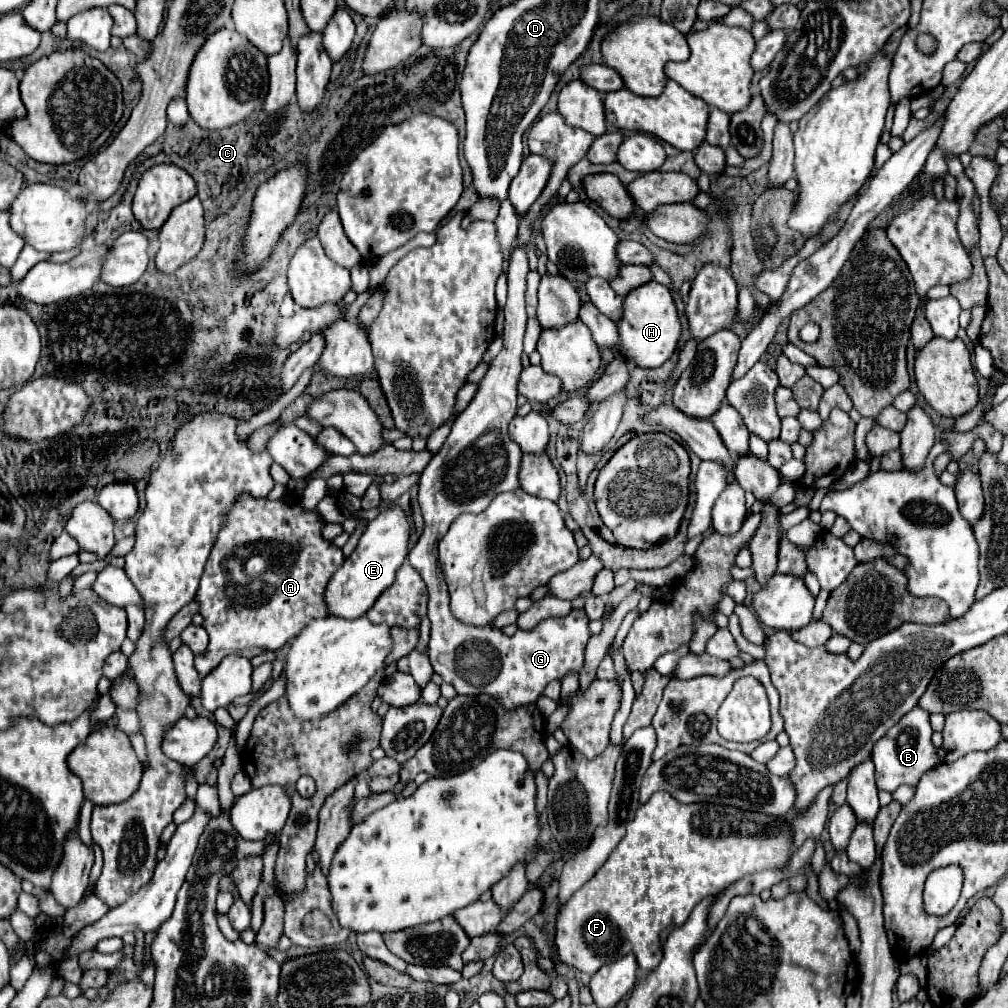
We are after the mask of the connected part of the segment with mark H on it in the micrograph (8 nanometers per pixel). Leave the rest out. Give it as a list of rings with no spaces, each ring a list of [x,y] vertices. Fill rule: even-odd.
[[[649,281],[625,297],[623,319],[617,323],[617,327],[621,337],[619,349],[625,357],[635,361],[637,367],[661,367],[667,359],[671,359],[683,329],[671,291],[657,281]]]

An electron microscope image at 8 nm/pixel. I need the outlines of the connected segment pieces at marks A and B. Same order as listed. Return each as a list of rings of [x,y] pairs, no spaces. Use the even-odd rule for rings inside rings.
[[[241,493],[241,497],[237,497],[237,501],[233,503],[233,509],[229,509],[229,513],[225,513],[225,525],[221,529],[221,533],[217,535],[217,541],[209,553],[209,561],[205,563],[205,571],[201,575],[201,583],[199,583],[199,589],[197,589],[197,597],[195,601],[199,603],[199,613],[203,615],[203,627],[205,631],[209,633],[209,645],[207,645],[207,651],[201,653],[201,655],[195,656],[194,665],[195,669],[199,671],[201,677],[205,677],[211,669],[215,669],[223,657],[235,653],[235,655],[241,655],[241,657],[247,657],[247,659],[253,659],[255,655],[261,655],[265,651],[277,651],[281,649],[283,645],[287,645],[293,637],[297,637],[297,633],[313,619],[319,619],[319,617],[327,617],[327,611],[325,611],[325,603],[323,603],[323,589],[325,589],[325,583],[329,581],[329,577],[335,573],[337,567],[343,565],[345,557],[343,557],[343,551],[333,545],[331,541],[323,539],[321,537],[321,529],[327,525],[327,521],[323,519],[323,515],[317,511],[317,509],[305,509],[299,501],[291,503],[289,499],[277,499],[277,501],[271,501],[267,497],[249,497],[247,493]],[[227,559],[241,559],[241,565],[239,569],[231,569],[227,567]]]
[[[913,707],[897,725],[889,729],[885,737],[877,741],[877,745],[873,747],[871,759],[875,765],[875,779],[877,779],[879,791],[893,793],[901,785],[915,787],[921,775],[937,765],[937,755],[931,743],[931,733],[933,729],[929,725],[929,713],[925,713],[921,707]]]

